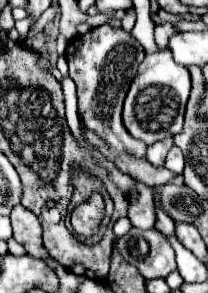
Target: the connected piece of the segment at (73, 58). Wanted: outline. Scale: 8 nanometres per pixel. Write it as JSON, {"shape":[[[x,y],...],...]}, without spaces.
{"shape":[[[94,28],[88,34],[76,36],[66,48],[66,60],[70,66],[70,76],[78,90],[78,108],[84,124],[98,132],[110,146],[112,152],[128,152],[132,156],[144,158],[146,144],[132,138],[122,124],[122,102],[128,92],[130,82],[136,76],[138,64],[144,60],[144,48],[134,40],[132,34],[112,28]]]}

